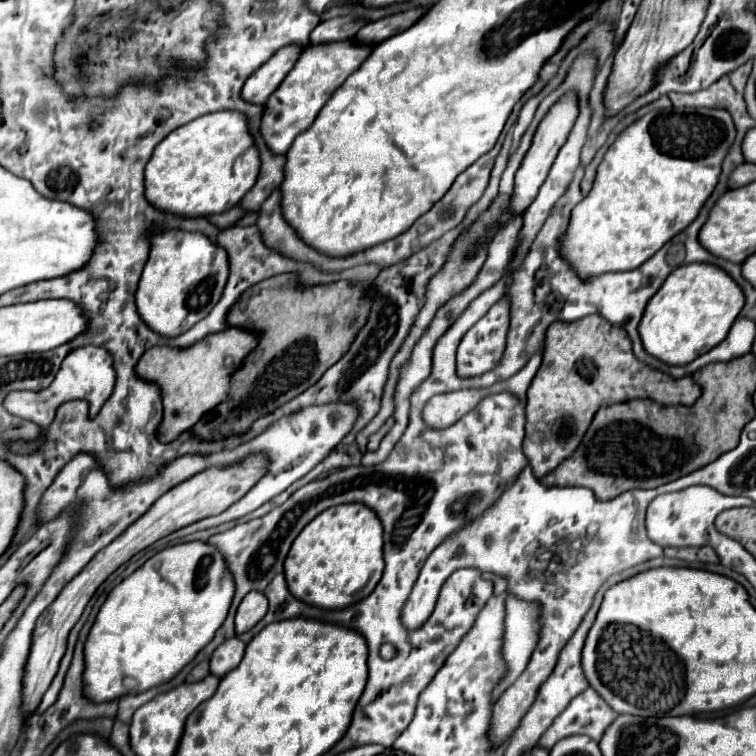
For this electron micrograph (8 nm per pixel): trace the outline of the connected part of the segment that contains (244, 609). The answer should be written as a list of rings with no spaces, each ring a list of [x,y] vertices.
[[[250,591],[236,611],[236,635],[250,631],[266,615],[266,611],[268,611],[268,599],[264,597],[264,593]]]

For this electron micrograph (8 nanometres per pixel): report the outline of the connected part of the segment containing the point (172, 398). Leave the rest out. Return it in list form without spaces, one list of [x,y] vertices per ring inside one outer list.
[[[238,327],[224,329],[220,333],[212,333],[198,341],[192,347],[186,349],[174,349],[174,347],[152,347],[146,351],[146,355],[140,357],[136,363],[136,375],[148,383],[156,383],[162,393],[162,405],[164,405],[164,417],[156,429],[156,437],[160,443],[174,441],[180,433],[188,431],[204,413],[208,413],[212,407],[222,403],[228,393],[228,377],[234,373],[234,369],[242,363],[242,359],[256,347],[256,335]]]

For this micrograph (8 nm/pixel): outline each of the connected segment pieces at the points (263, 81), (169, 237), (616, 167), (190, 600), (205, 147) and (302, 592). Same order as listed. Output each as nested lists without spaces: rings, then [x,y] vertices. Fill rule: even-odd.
[[[284,47],[282,51],[278,51],[278,55],[272,55],[258,71],[254,71],[246,79],[242,87],[242,99],[254,105],[264,105],[268,101],[268,95],[294,67],[300,51],[300,47]]]
[[[164,231],[150,239],[150,257],[136,291],[136,307],[142,321],[162,337],[186,333],[218,303],[228,279],[226,251],[210,243],[206,235],[188,231]]]
[[[672,109],[650,111],[628,125],[604,153],[598,165],[590,193],[572,209],[568,227],[558,243],[560,257],[574,267],[574,273],[586,281],[602,273],[628,271],[648,261],[668,239],[686,229],[710,197],[720,165],[736,137],[728,111],[722,109]]]
[[[192,541],[192,543],[180,543],[180,545],[174,545],[174,547],[168,547],[160,553],[156,553],[154,557],[150,557],[140,569],[136,569],[130,577],[126,577],[120,585],[116,585],[110,595],[106,597],[106,601],[102,603],[98,615],[96,615],[96,621],[88,633],[88,639],[84,643],[84,695],[88,701],[92,703],[108,703],[108,701],[116,701],[120,697],[126,697],[126,689],[124,689],[124,679],[126,677],[134,677],[140,685],[142,691],[148,691],[152,687],[158,687],[162,683],[168,683],[172,677],[176,677],[196,655],[198,651],[202,651],[214,637],[214,633],[220,629],[220,625],[224,623],[226,619],[226,611],[230,607],[230,599],[234,595],[234,583],[230,579],[230,573],[226,571],[226,565],[222,563],[222,555],[218,555],[218,551],[208,545],[208,543],[200,543],[200,541]]]
[[[218,111],[178,127],[154,149],[144,171],[144,197],[158,211],[184,219],[218,215],[246,195],[258,177],[258,151],[242,113]]]
[[[360,503],[336,505],[312,519],[292,543],[284,561],[290,593],[320,609],[344,609],[368,597],[382,577],[382,525],[374,511]]]

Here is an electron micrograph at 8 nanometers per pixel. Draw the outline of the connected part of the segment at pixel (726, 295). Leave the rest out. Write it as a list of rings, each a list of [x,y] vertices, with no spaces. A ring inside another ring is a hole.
[[[690,263],[680,269],[676,269],[672,275],[668,275],[666,283],[658,289],[658,293],[648,301],[646,311],[642,315],[642,321],[638,325],[638,333],[644,345],[644,351],[648,355],[654,355],[666,365],[688,365],[696,357],[704,355],[712,347],[716,347],[720,341],[726,339],[734,319],[738,317],[740,309],[744,305],[742,289],[718,267],[706,265],[706,263]]]

